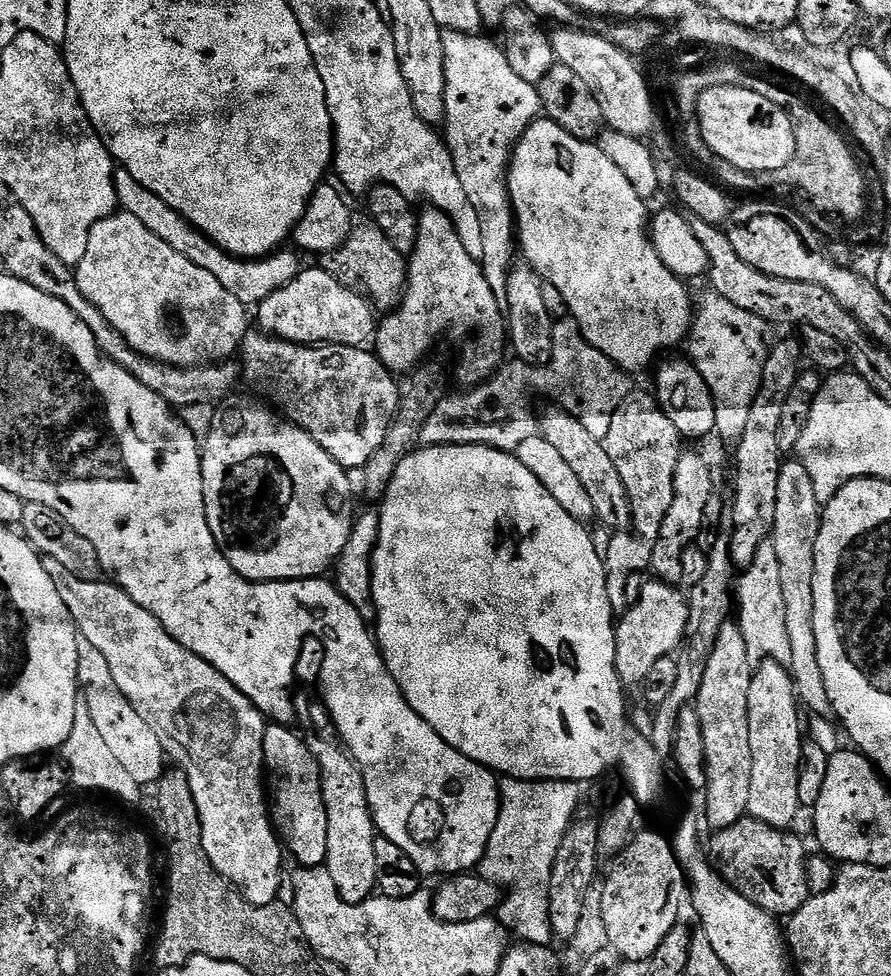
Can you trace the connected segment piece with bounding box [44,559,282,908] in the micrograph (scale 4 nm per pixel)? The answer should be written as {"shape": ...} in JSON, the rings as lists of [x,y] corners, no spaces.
{"shape":[[[49,559],[44,560],[44,569],[46,574],[50,574],[50,578],[54,582],[54,586],[66,606],[66,610],[72,615],[72,623],[75,624],[77,633],[83,640],[90,642],[90,646],[94,646],[94,650],[99,650],[102,658],[106,658],[106,662],[110,666],[110,674],[114,674],[114,682],[118,682],[118,690],[122,690],[122,694],[130,702],[130,706],[134,706],[138,718],[142,718],[144,727],[150,729],[154,734],[154,738],[163,746],[165,757],[171,763],[173,760],[176,763],[173,765],[178,766],[179,771],[186,774],[186,778],[190,782],[190,794],[194,794],[194,806],[198,806],[198,818],[202,826],[202,846],[206,850],[206,858],[210,858],[214,870],[222,879],[227,880],[229,885],[239,892],[246,902],[252,904],[253,908],[267,908],[275,905],[277,903],[276,895],[280,892],[280,852],[282,853],[282,844],[272,823],[270,804],[266,799],[266,769],[264,766],[265,716],[254,707],[250,702],[250,698],[246,698],[246,694],[239,692],[225,676],[218,674],[218,670],[214,670],[214,666],[210,666],[208,662],[198,658],[198,654],[194,654],[182,647],[152,614],[142,610],[142,606],[138,606],[138,602],[131,600],[122,589],[116,587],[115,583],[107,582],[108,584],[104,584],[105,582],[100,580],[79,580],[77,576],[70,574],[66,570],[66,566]]]}

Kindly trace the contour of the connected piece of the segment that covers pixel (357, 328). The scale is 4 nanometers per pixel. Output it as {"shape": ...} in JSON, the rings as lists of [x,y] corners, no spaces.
{"shape":[[[323,266],[305,267],[285,288],[263,300],[258,312],[259,327],[265,333],[305,346],[340,344],[344,348],[358,348],[373,339],[378,327],[371,303],[360,292],[342,286]]]}

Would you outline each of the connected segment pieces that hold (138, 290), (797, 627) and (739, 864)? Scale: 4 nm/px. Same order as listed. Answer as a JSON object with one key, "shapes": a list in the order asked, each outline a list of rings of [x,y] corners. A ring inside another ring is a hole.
{"shapes":[[[[123,210],[99,220],[90,230],[82,262],[74,268],[78,290],[103,314],[108,325],[126,343],[149,361],[177,368],[198,368],[235,357],[244,343],[245,332],[250,328],[248,316],[244,313],[247,312],[245,304],[230,295],[211,267],[198,268],[191,263],[190,257],[183,256],[162,237],[160,232],[149,230],[139,216]],[[165,311],[176,312],[176,320],[180,323],[176,329],[172,329]]],[[[785,459],[778,474],[778,506],[774,506],[774,526],[770,549],[778,560],[778,582],[782,582],[782,600],[786,602],[786,634],[790,636],[793,664],[792,680],[796,683],[799,703],[816,716],[833,715],[826,678],[818,666],[818,642],[814,638],[814,550],[820,533],[822,501],[814,494],[814,482],[799,459]]],[[[745,818],[739,820],[734,827],[717,831],[713,836],[716,837],[713,838],[712,844],[710,840],[710,852],[718,865],[718,871],[730,887],[742,894],[742,898],[750,898],[754,906],[777,918],[791,918],[808,901],[807,862],[810,852],[804,849],[805,841],[795,832],[769,828],[762,822]]]]}

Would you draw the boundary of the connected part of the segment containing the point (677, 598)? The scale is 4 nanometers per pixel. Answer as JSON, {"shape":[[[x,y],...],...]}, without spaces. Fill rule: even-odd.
{"shape":[[[663,582],[651,583],[641,590],[636,605],[625,614],[624,621],[616,624],[616,669],[621,684],[625,686],[643,685],[654,665],[662,658],[672,656],[688,635],[688,600],[685,593],[673,590]]]}

